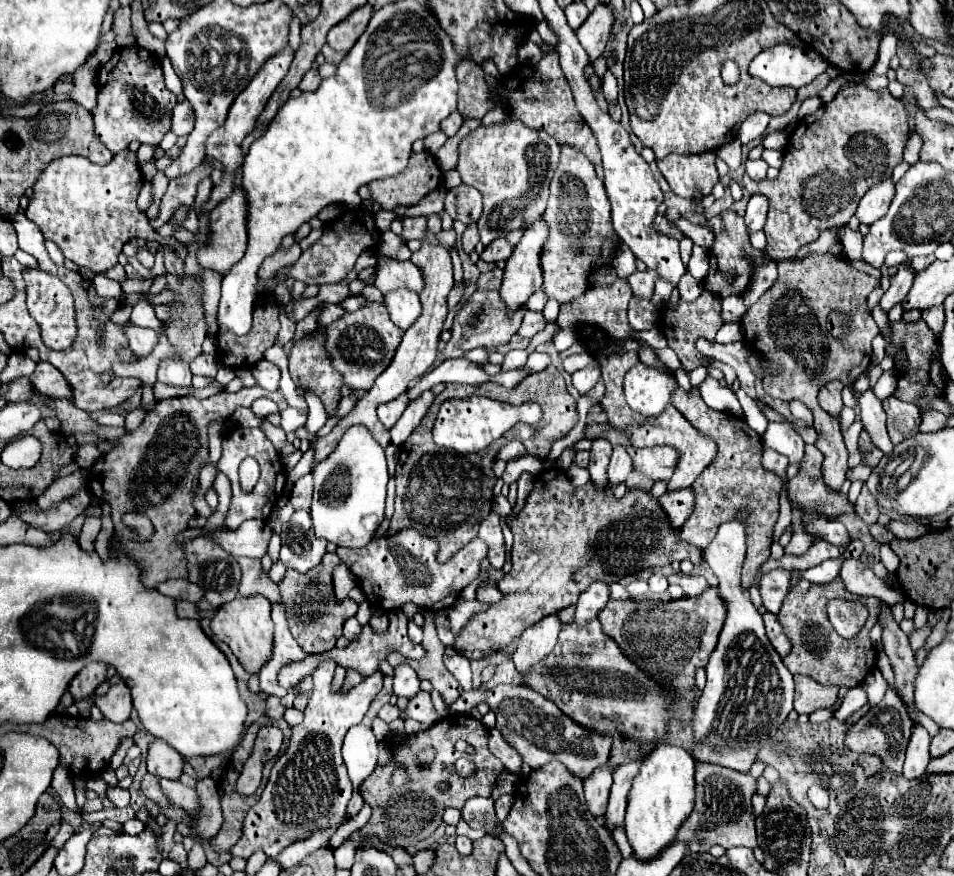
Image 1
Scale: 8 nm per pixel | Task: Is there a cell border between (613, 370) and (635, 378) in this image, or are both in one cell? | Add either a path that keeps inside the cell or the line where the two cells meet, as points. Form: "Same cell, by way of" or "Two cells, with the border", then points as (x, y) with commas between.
Two cells, with the border (639, 359), (638, 363), (635, 363), (635, 366), (632, 366), (626, 372), (623, 379), (623, 393), (628, 406), (644, 418), (657, 418), (673, 405)

